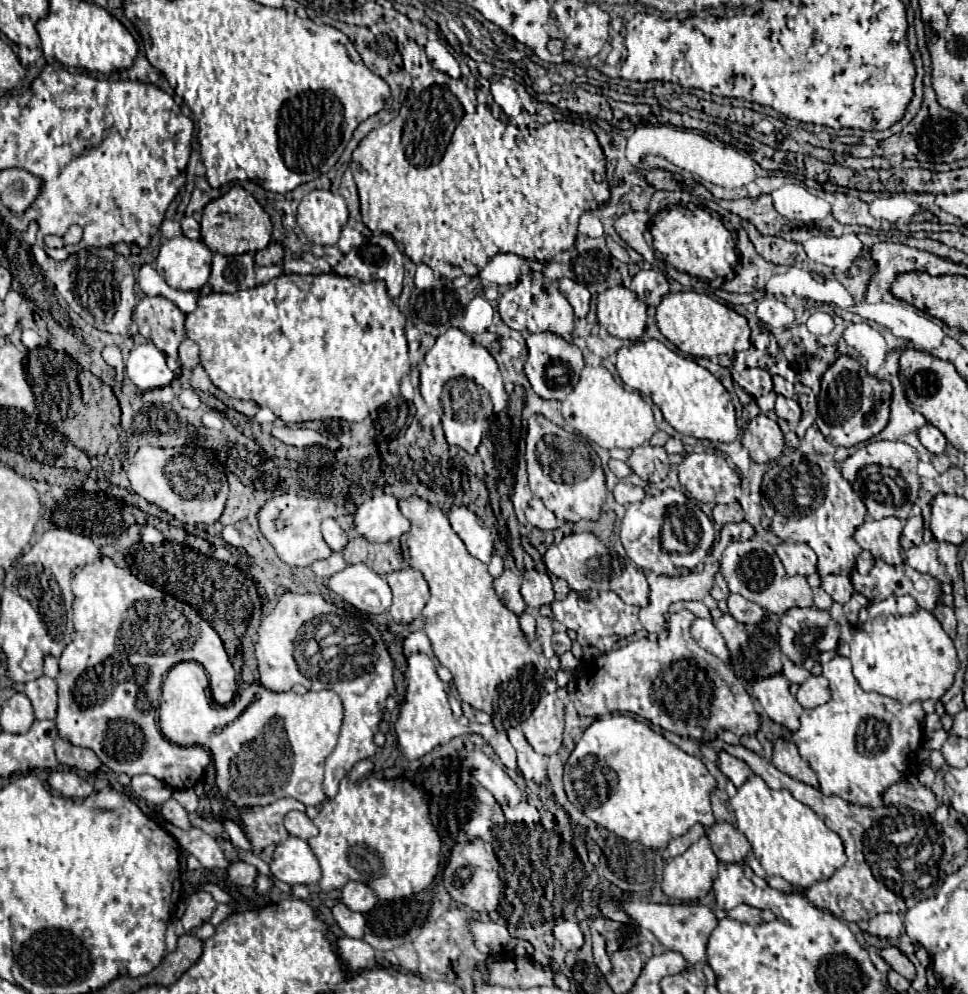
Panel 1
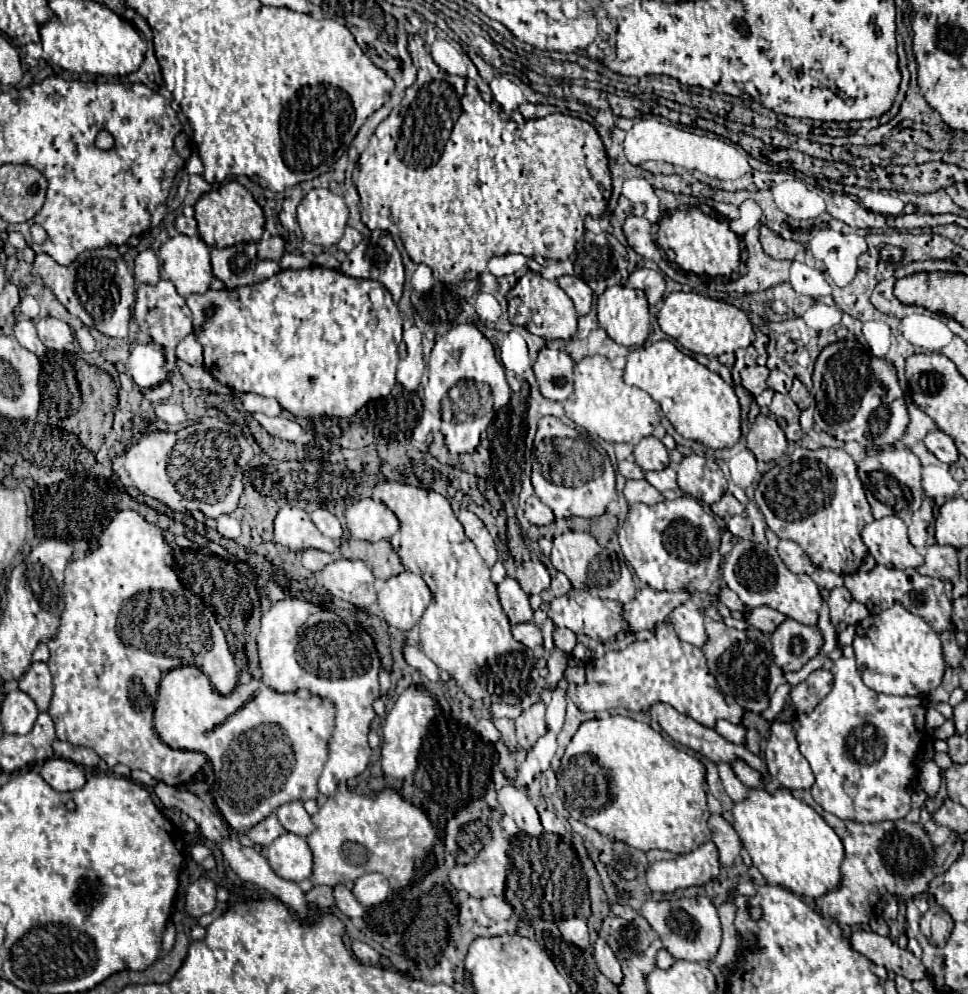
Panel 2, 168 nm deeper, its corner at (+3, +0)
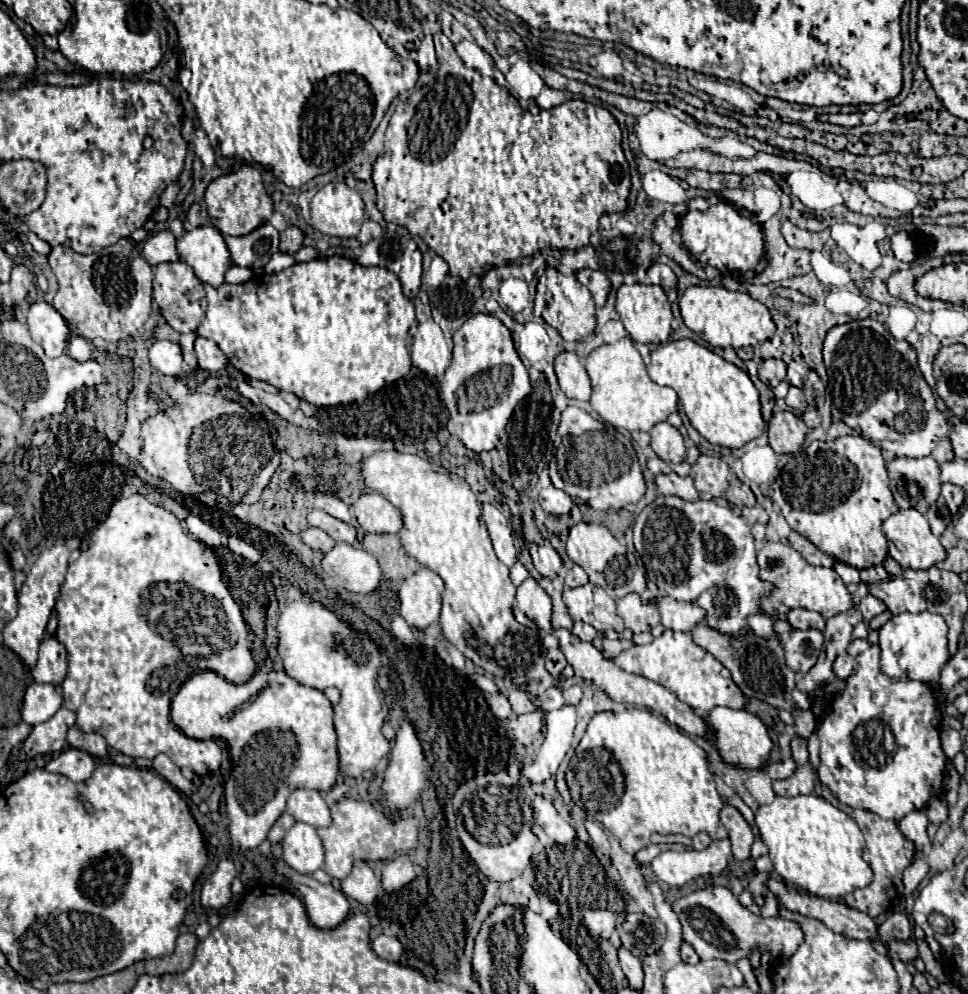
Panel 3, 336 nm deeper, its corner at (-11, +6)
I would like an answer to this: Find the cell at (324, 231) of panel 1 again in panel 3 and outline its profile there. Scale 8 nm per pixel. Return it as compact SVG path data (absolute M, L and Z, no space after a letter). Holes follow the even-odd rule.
M346 183L324 185L310 201L312 227L328 237L356 237L364 221L364 201Z

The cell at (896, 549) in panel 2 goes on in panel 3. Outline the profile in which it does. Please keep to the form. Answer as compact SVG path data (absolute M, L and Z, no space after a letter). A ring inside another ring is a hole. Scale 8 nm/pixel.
M900 509L884 521L882 529L888 537L890 557L902 567L928 569L946 557L944 547L930 533L926 517L916 509Z

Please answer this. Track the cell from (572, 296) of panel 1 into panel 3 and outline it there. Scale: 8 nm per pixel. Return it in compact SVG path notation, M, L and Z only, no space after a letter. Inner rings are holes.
M580 269L576 273L576 277L578 277L578 281L582 285L586 285L590 289L596 307L604 307L606 297L608 297L608 291L610 291L610 279L604 273L592 271L592 269Z

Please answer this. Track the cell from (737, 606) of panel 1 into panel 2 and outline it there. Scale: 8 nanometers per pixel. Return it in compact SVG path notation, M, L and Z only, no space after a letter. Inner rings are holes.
M746 607L746 609L744 609L744 615L746 615L746 621L748 621L752 627L760 629L762 633L774 633L776 627L788 619L786 615L782 615L782 613L776 611L776 609L770 609L770 607L758 607L758 609Z

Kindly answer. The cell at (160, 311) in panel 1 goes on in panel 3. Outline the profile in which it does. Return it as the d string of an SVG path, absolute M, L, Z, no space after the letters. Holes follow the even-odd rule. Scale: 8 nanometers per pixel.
M182 261L174 263L162 263L156 267L154 275L154 301L160 307L162 317L166 323L178 331L178 333L192 333L200 327L200 323L206 317L206 293L200 279L192 273L188 265Z

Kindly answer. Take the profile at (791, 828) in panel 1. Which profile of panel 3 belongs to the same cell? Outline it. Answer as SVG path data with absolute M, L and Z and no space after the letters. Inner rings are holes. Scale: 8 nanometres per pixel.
M796 795L796 797L776 797L770 805L760 805L756 811L756 827L760 831L762 841L770 849L770 859L774 863L776 873L794 885L800 885L812 895L838 899L846 897L858 887L866 887L872 881L872 869L862 859L864 837L854 819L850 819L844 811L830 805L826 799L816 795Z

